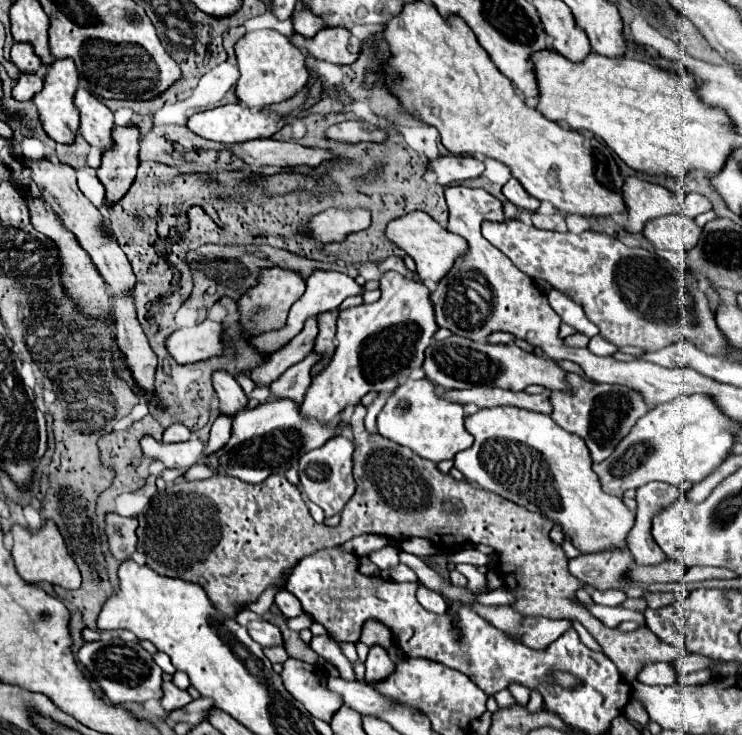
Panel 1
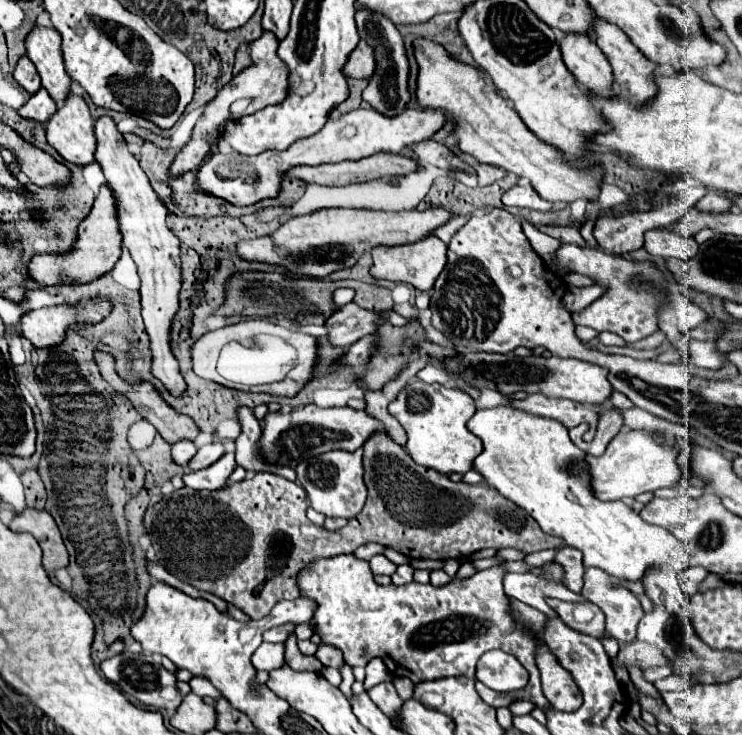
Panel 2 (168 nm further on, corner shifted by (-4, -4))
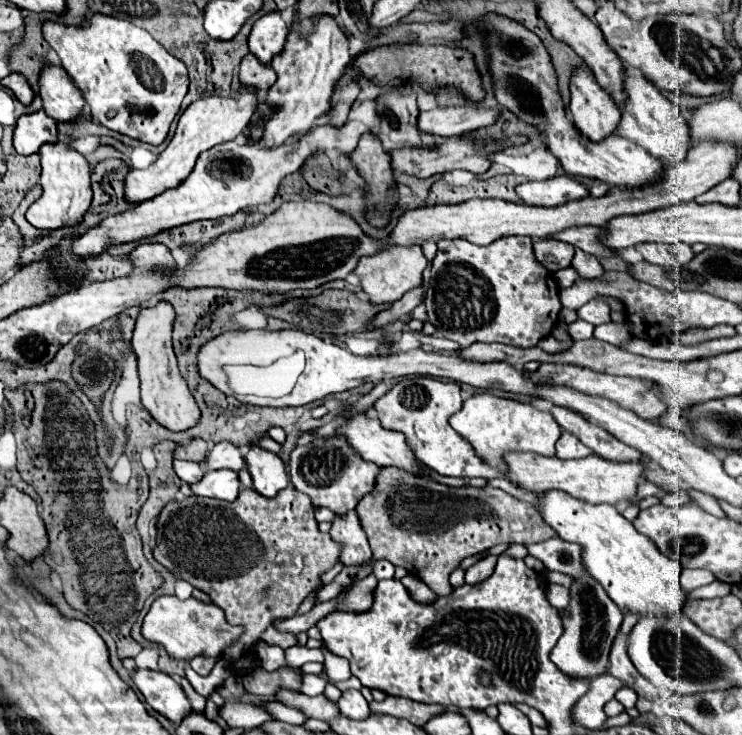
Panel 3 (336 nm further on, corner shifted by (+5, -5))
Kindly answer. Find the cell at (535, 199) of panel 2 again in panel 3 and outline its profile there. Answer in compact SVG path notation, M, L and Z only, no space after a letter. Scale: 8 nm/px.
M568 175L552 177L546 181L528 181L516 185L516 195L522 203L534 207L556 207L582 197L588 197L588 187L576 183Z

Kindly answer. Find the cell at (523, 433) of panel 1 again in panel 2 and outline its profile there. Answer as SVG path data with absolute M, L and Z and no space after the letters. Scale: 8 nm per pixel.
M499 406L499 408L477 408L477 412L467 422L467 428L483 442L483 452L475 458L475 470L485 478L485 482L497 488L505 498L525 508L539 522L543 532L551 536L559 536L565 540L567 546L581 550L585 568L599 568L613 578L639 582L649 568L667 564L669 552L677 544L671 532L665 532L665 528L645 524L645 520L641 520L641 516L623 502L597 500L589 490L585 474L569 476L565 464L569 464L569 460L581 460L585 452L579 450L569 440L567 428L559 420L549 420L549 418L533 416L529 412L521 412L517 408Z

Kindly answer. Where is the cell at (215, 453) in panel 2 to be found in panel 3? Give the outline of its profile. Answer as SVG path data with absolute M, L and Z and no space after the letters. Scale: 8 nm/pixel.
M222 441L222 443L216 443L214 449L208 451L204 465L208 469L224 469L226 467L226 469L238 471L244 467L244 457L236 445Z

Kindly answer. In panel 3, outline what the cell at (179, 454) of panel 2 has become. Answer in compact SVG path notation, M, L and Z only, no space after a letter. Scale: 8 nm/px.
M174 459L174 471L184 483L196 483L204 475L204 469L200 467L200 463L194 463L194 461L178 461L178 459Z

